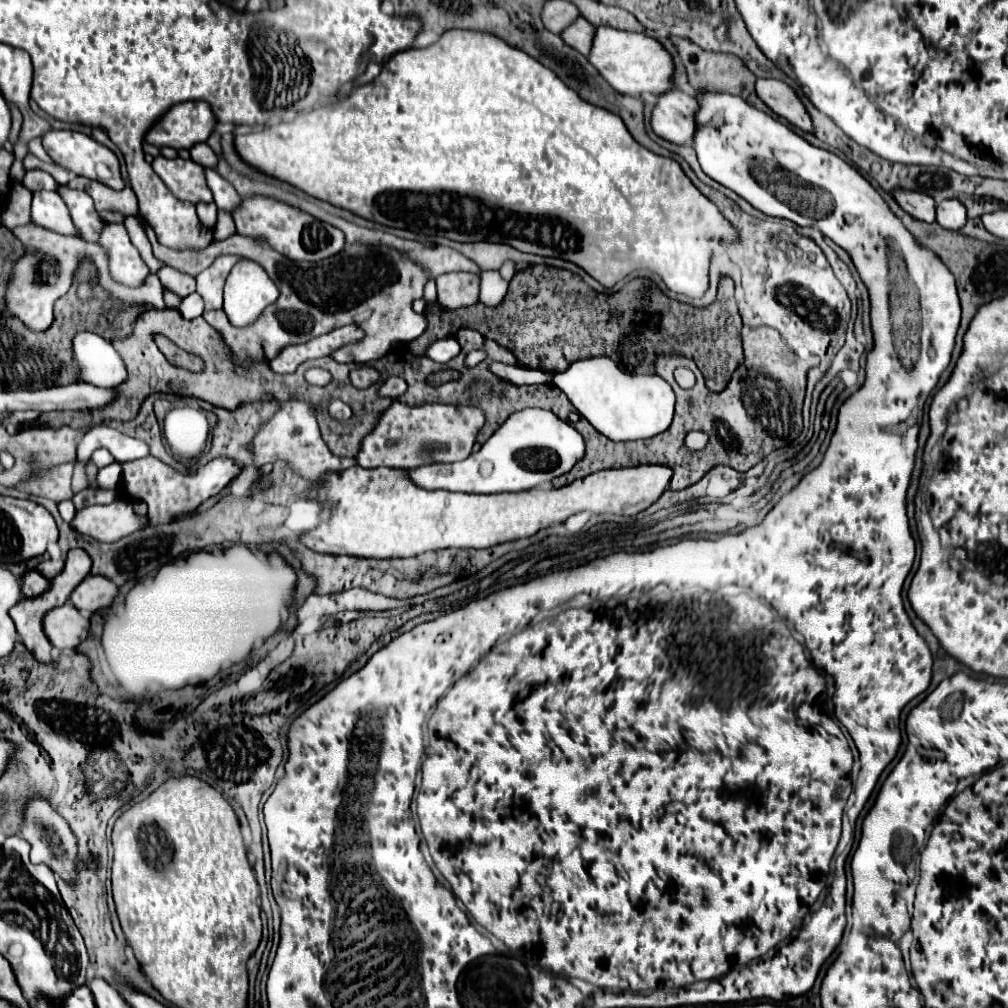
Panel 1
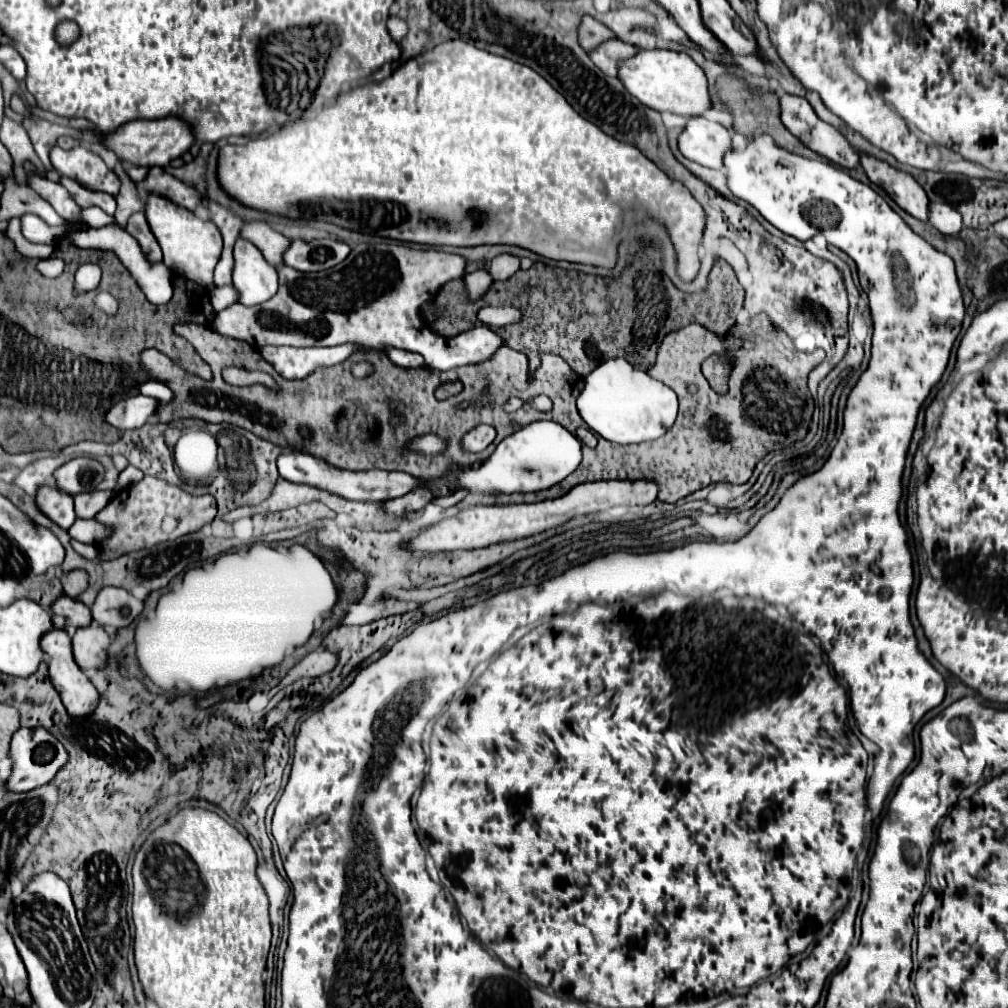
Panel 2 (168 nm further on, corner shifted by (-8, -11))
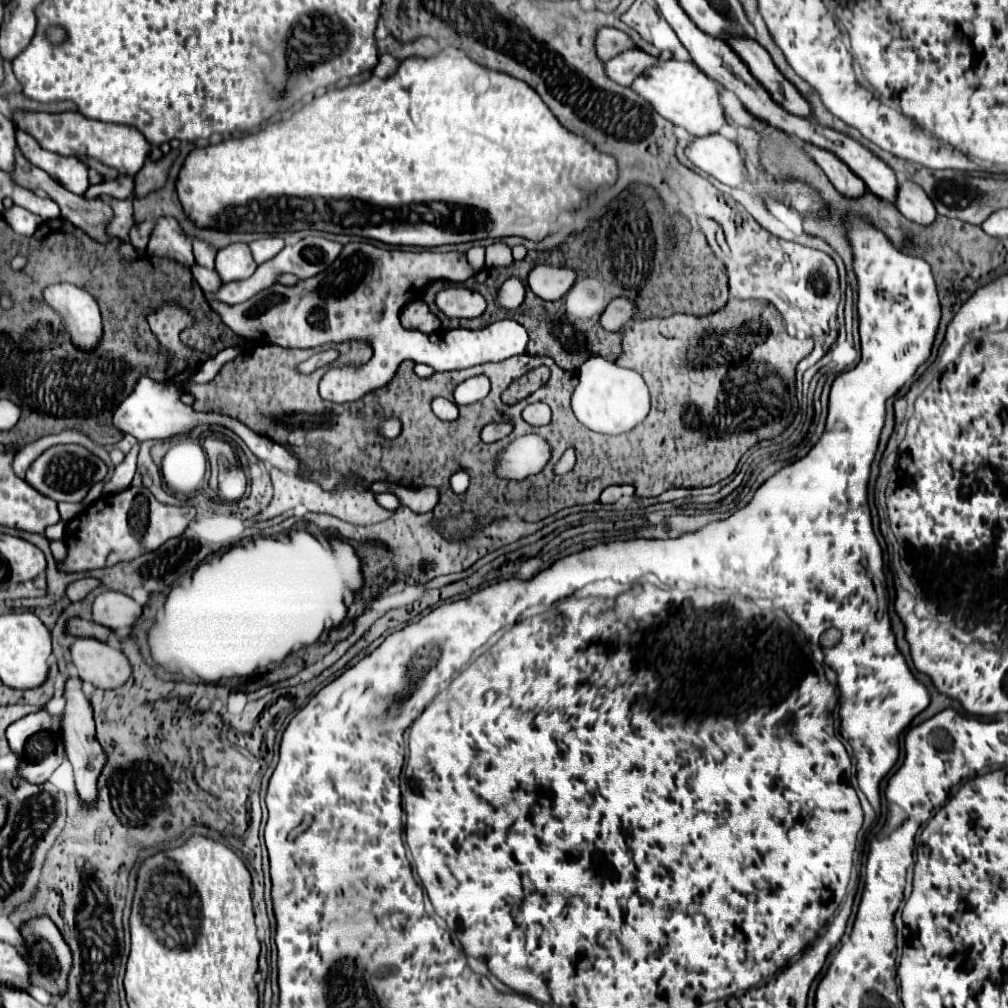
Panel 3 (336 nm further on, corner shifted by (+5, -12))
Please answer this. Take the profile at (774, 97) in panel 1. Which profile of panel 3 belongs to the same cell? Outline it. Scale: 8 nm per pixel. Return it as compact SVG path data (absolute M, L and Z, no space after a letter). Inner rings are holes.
M802 142L802 148L826 172L830 182L834 186L838 186L838 192L842 192L844 196L850 196L850 198L862 196L866 192L866 184L836 154L832 154L830 150L818 148L818 146L810 144L810 142Z

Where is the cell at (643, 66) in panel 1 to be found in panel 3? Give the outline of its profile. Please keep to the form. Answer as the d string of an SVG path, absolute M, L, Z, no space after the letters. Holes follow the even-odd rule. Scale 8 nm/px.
M676 58L658 62L646 68L630 86L638 96L642 96L652 108L676 126L686 128L692 136L714 134L724 126L724 110L718 100L716 84L702 74L692 62L680 62Z

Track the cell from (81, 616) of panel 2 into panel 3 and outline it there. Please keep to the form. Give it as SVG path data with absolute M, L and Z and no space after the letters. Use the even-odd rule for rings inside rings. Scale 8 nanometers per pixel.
M70 618L66 622L66 632L70 636L90 636L90 638L96 638L96 640L102 640L106 642L110 630L100 626L100 624L94 624L90 620L82 620L82 618Z

